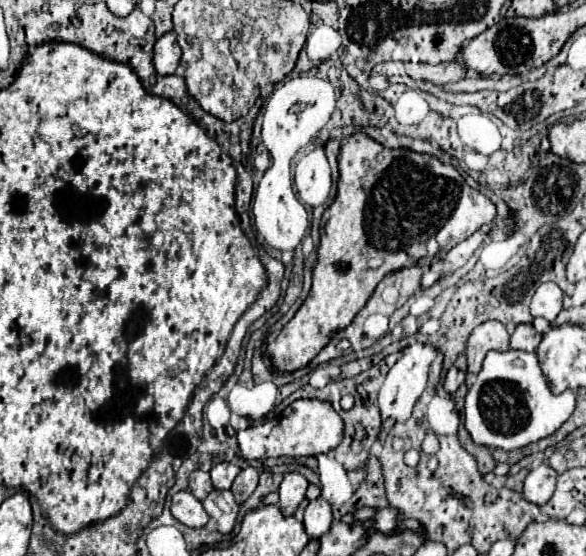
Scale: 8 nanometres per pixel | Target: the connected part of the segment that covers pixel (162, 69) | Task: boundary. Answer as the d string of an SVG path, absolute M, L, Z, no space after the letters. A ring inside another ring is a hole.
M173 31L161 35L155 41L155 69L159 75L173 75L181 61L181 47L177 43L177 35Z

